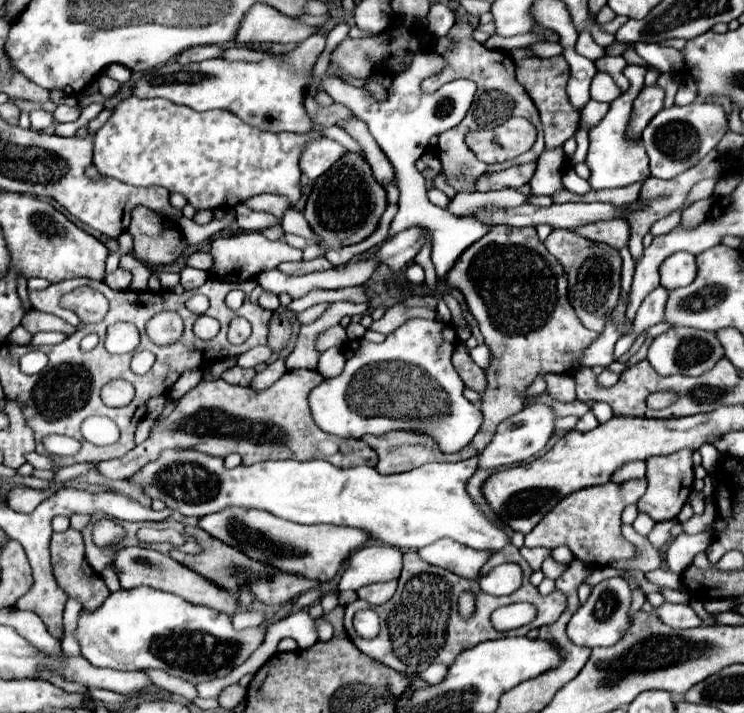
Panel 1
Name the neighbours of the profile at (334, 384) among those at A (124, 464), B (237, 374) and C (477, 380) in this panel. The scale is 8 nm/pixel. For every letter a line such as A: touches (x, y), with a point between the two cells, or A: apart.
A: touches (318, 424)
B: apart
C: touches (454, 366)

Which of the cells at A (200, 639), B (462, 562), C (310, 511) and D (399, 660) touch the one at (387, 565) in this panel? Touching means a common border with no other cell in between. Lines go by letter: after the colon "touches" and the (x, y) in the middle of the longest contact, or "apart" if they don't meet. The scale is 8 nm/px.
A: apart
B: apart
C: touches (393, 546)
D: touches (402, 565)

